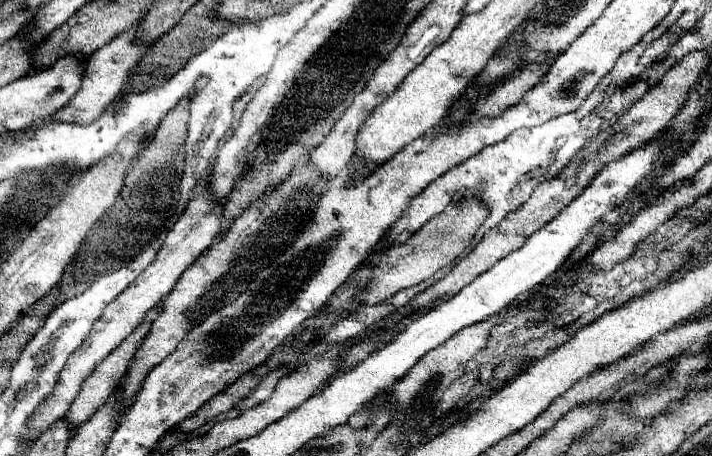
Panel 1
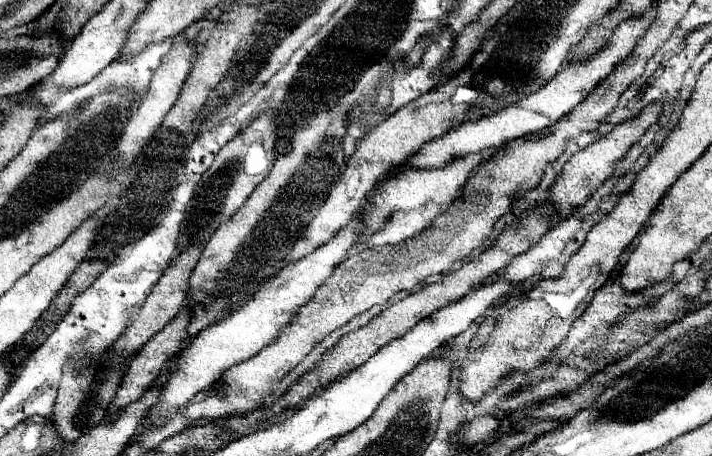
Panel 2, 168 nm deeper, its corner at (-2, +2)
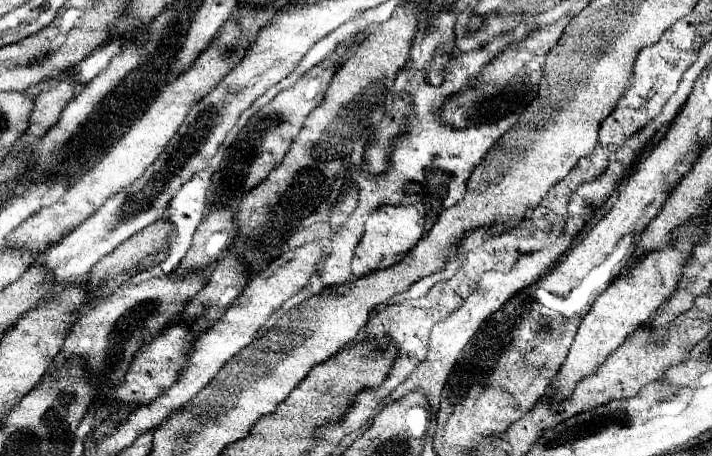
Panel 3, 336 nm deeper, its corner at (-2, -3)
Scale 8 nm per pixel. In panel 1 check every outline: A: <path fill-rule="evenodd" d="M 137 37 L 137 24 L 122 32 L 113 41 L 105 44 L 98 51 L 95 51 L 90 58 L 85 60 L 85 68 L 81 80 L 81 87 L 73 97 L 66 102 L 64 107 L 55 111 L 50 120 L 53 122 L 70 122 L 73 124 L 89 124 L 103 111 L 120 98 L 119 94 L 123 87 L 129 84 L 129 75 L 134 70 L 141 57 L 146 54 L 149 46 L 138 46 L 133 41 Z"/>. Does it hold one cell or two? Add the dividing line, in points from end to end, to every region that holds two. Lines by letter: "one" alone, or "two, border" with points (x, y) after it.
A: one

